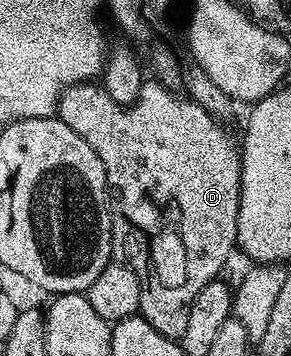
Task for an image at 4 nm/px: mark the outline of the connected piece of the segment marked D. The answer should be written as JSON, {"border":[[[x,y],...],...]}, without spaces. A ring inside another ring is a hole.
{"border":[[[147,80],[144,81],[135,103],[131,106],[122,106],[109,96],[109,92],[103,90],[102,85],[96,84],[94,81],[78,82],[75,86],[68,86],[59,95],[57,116],[65,124],[69,124],[69,128],[73,128],[73,132],[77,132],[77,136],[81,136],[81,140],[85,140],[85,144],[89,144],[89,148],[93,148],[93,152],[97,152],[97,156],[105,168],[111,208],[111,248],[114,257],[131,266],[133,272],[137,272],[137,280],[141,280],[139,314],[150,326],[157,328],[157,332],[161,332],[161,336],[181,340],[185,336],[186,326],[189,325],[189,308],[193,304],[193,300],[197,300],[197,292],[201,292],[201,288],[205,288],[205,284],[216,281],[222,275],[219,273],[222,272],[223,265],[226,264],[227,257],[231,254],[231,249],[234,251],[237,246],[235,237],[237,236],[239,185],[241,184],[241,164],[239,163],[241,150],[236,143],[235,146],[231,143],[230,136],[219,127],[222,126],[220,119],[209,116],[209,112],[205,112],[205,108],[201,108],[196,102],[191,101],[190,97],[178,98],[175,93],[174,89],[164,86],[158,80]]]}

